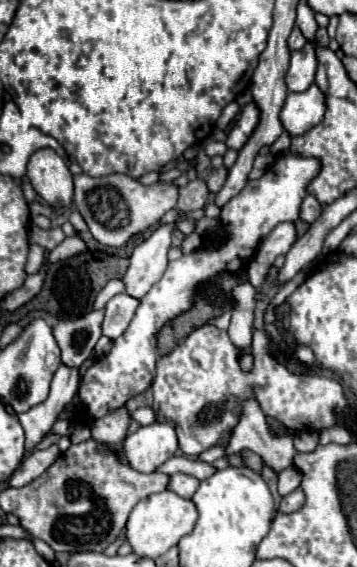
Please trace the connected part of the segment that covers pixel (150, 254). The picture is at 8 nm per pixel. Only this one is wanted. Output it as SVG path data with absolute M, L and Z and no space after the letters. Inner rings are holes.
M196 220L162 224L156 232L152 232L150 238L136 244L130 254L130 266L122 278L124 294L140 300L158 282L158 278L162 278L166 270L172 230L178 228L184 234L190 234L194 230L194 224Z

